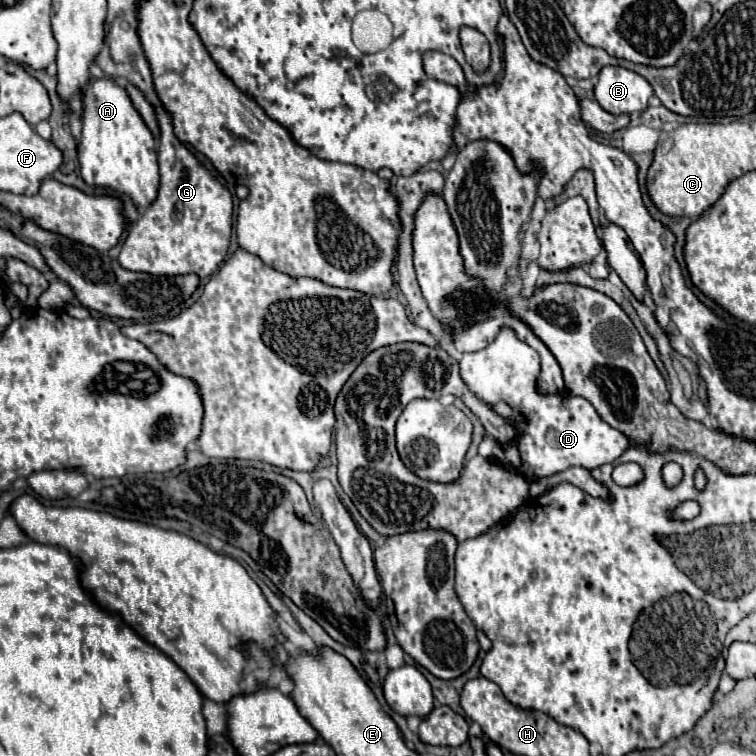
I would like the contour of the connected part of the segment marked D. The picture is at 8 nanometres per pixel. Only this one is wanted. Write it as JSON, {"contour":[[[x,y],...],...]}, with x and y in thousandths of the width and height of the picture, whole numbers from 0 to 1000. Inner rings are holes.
{"contour":[[[661,434],[656,450],[648,455],[648,460],[624,466],[624,468],[614,468],[608,476],[608,500],[614,503],[614,508],[622,513],[622,519],[638,529],[640,534],[646,534],[651,540],[651,545],[656,545],[659,550],[664,550],[667,556],[672,556],[683,571],[685,579],[680,585],[680,590],[661,590],[661,585],[656,585],[651,577],[640,577],[638,585],[632,587],[632,601],[643,603],[643,606],[659,606],[667,616],[680,616],[680,622],[685,622],[688,627],[693,627],[693,632],[698,635],[698,616],[701,616],[701,632],[717,632],[717,630],[730,630],[735,624],[743,624],[754,616],[770,616],[778,622],[786,622],[796,614],[812,611],[833,587],[833,582],[828,582],[828,577],[823,577],[823,571],[812,569],[810,563],[804,563],[786,542],[786,537],[759,521],[714,521],[709,516],[709,500],[714,495],[714,474],[712,466],[701,458],[696,458],[690,450],[683,447],[677,434]]]}

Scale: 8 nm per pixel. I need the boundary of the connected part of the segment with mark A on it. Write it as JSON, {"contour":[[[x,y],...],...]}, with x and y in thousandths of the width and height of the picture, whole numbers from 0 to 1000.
{"contour":[[[122,103],[111,127],[111,159],[106,185],[106,228],[116,246],[143,249],[175,262],[177,272],[190,280],[209,259],[212,225],[204,201],[204,183],[172,138],[167,119],[148,106]]]}

